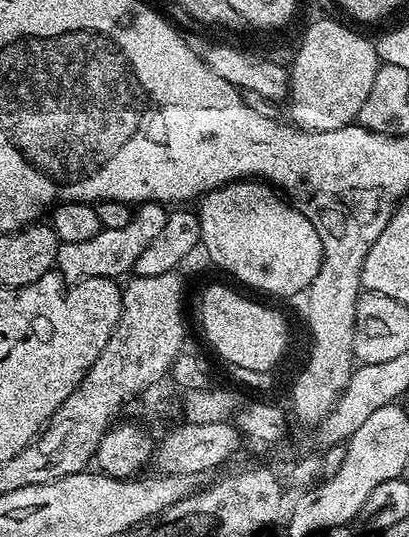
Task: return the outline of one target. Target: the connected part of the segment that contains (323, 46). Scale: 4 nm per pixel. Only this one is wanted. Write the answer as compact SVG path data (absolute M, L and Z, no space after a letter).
M331 23L315 26L308 34L299 63L289 66L291 76L290 121L300 130L332 130L352 125L358 119L361 104L365 104L365 96L369 96L369 90L373 88L373 78L377 76L380 65L375 42L370 37L356 38L355 35L348 34L347 30L339 29L339 26L334 26Z

